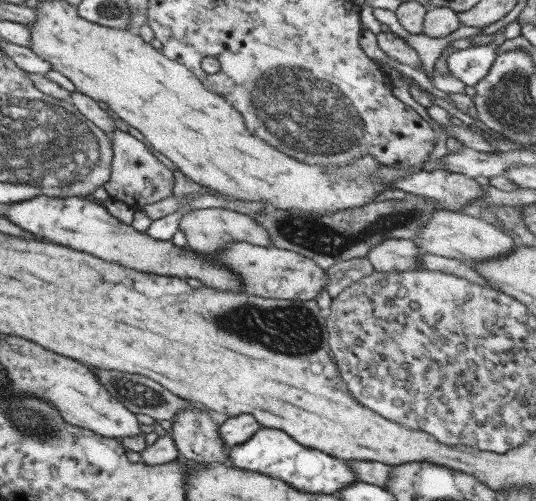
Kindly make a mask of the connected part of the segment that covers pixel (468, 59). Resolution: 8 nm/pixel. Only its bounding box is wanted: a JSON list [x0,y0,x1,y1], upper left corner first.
[446,28,505,85]

